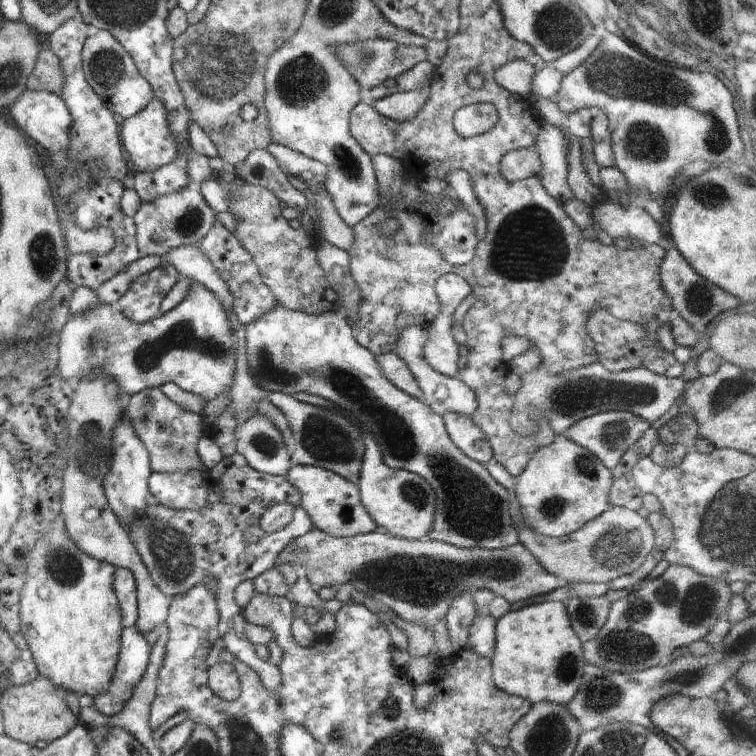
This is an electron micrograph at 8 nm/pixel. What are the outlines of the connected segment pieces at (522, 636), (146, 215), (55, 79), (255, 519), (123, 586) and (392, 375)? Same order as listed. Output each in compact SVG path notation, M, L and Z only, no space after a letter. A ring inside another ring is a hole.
M546 601L510 611L495 624L495 651L491 658L498 688L532 704L550 701L568 705L581 685L586 666L583 642L572 628L565 604Z
M196 187L164 195L151 203L142 203L133 216L137 245L142 257L146 255L166 255L175 248L197 245L211 230L215 220L222 223L228 232L233 233L237 218L228 210L216 214L206 204L205 198Z
M47 45L41 48L33 73L28 77L26 88L31 91L48 91L61 94L65 86L65 74L59 58Z
M236 452L224 457L216 466L207 469L205 473L207 485L207 506L202 511L176 510L150 501L147 509L140 513L127 530L132 542L140 553L143 563L146 565L154 584L166 595L175 597L185 595L193 586L205 585L213 587L216 592L216 600L220 604L219 636L224 641L224 646L245 665L248 665L261 678L266 690L276 693L280 690L280 669L268 660L263 661L253 645L244 634L246 620L241 606L235 601L235 588L245 580L254 580L263 572L269 571L280 562L277 562L279 554L285 546L294 539L301 537L313 529L310 515L301 505L301 494L288 479L280 475L269 475L255 471L247 460ZM279 502L288 502L294 506L293 518L287 526L279 531L266 532L259 521L264 511Z
M124 567L115 568L113 587L119 602L124 628L131 627L137 621L137 584L134 575Z
M396 352L378 355L376 360L380 365L382 374L396 388L403 390L414 398L423 400L422 389L419 387L408 366L406 366L406 363L397 356Z

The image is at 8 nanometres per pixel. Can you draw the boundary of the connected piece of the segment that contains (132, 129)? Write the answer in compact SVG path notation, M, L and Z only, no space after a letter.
M156 96L138 114L124 119L120 125L120 138L126 157L136 165L138 171L154 173L161 166L167 165L180 152L175 137L172 136L167 121L167 110Z

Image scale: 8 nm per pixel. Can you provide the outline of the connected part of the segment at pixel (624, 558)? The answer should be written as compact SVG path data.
M517 506L513 508L511 517L519 534L519 542L536 557L548 574L556 575L556 578L561 578L567 583L608 584L621 575L632 574L632 571L639 569L655 543L655 536L648 521L626 507L611 506L586 522L582 528L560 538L537 533L526 524Z

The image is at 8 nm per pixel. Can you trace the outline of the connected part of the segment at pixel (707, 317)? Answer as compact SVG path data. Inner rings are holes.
M670 246L665 252L665 257L661 262L660 278L664 292L671 298L673 308L678 310L679 316L689 322L698 335L718 314L742 303L738 297L700 276L675 246Z

